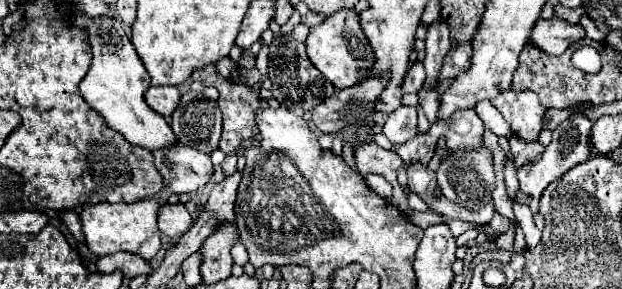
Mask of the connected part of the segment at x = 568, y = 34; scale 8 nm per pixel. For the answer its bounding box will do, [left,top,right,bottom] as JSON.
[529,19,585,55]

